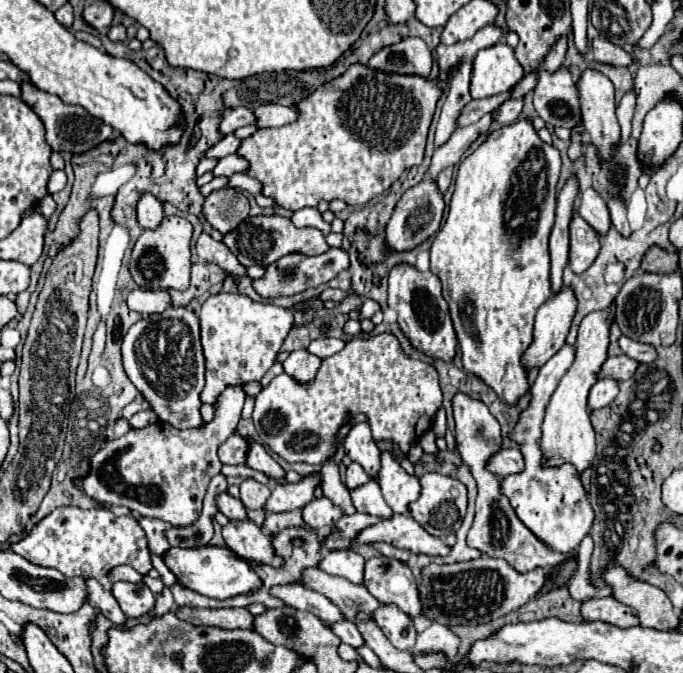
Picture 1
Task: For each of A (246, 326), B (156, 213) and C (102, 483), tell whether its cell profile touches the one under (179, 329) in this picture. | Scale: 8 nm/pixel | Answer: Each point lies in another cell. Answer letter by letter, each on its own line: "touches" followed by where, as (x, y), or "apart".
A: touches (203, 356)
B: apart
C: touches (178, 428)

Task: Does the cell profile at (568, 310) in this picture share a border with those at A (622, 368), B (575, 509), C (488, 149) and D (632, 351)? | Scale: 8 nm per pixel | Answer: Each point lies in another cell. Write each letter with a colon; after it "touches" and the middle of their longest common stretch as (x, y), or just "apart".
A: apart
B: touches (552, 354)
C: touches (532, 333)
D: apart

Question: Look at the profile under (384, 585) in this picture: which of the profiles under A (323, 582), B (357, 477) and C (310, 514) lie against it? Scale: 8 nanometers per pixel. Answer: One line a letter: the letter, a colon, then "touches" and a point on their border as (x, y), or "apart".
A: touches (372, 594)
B: apart
C: apart

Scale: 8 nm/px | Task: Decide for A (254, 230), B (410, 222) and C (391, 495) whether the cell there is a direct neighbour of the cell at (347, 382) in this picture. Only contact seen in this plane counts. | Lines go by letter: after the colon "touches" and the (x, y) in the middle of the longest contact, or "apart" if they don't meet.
A: apart
B: apart
C: touches (393, 456)

